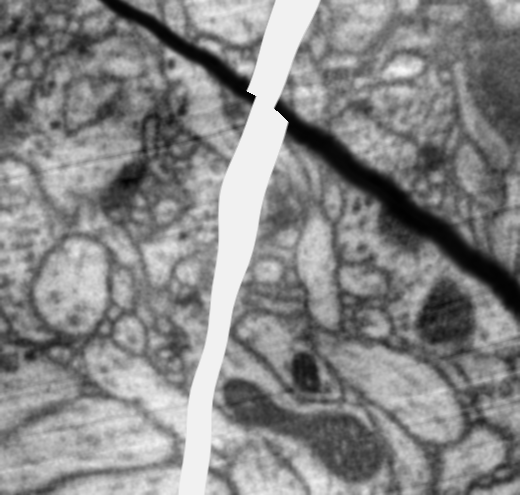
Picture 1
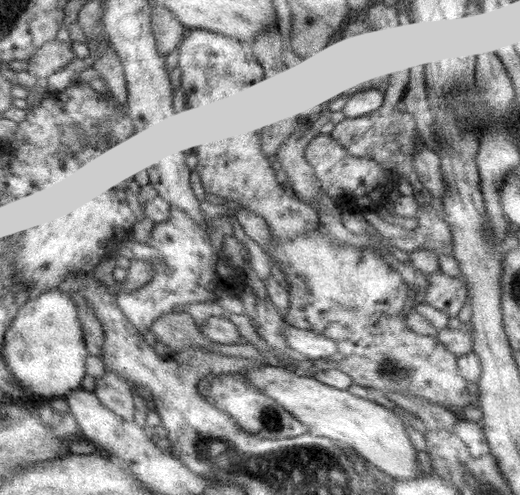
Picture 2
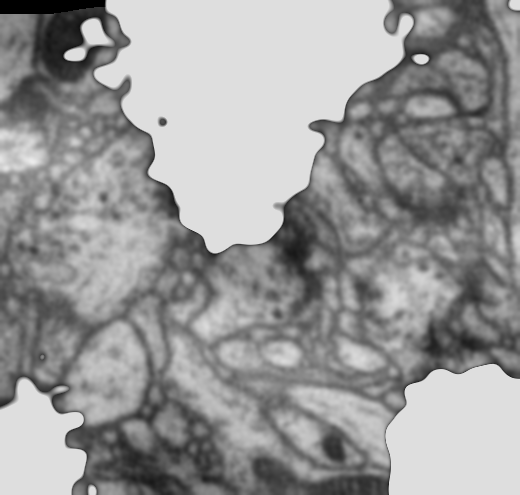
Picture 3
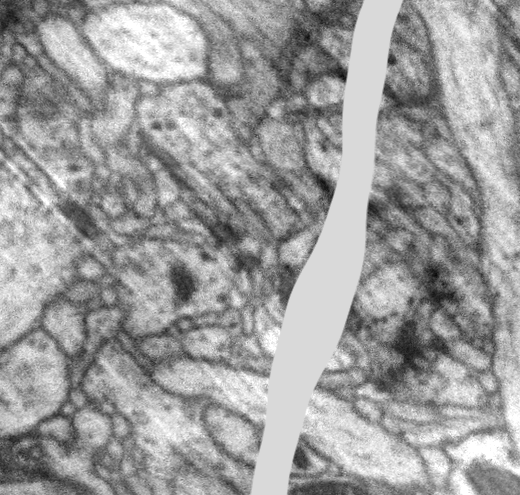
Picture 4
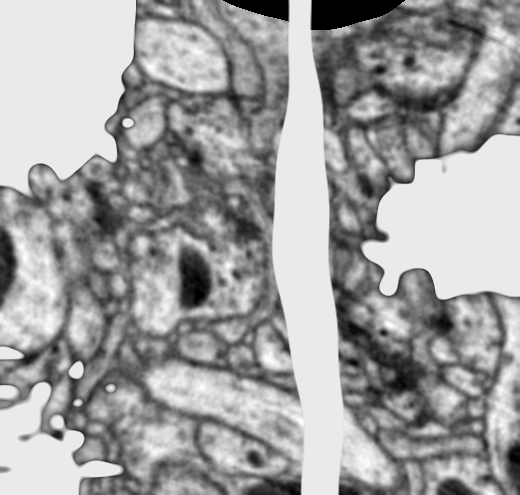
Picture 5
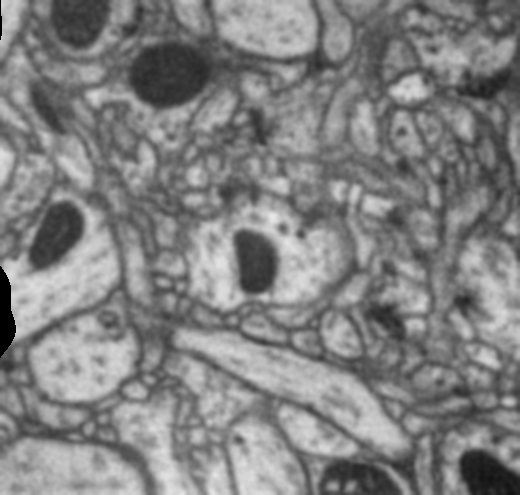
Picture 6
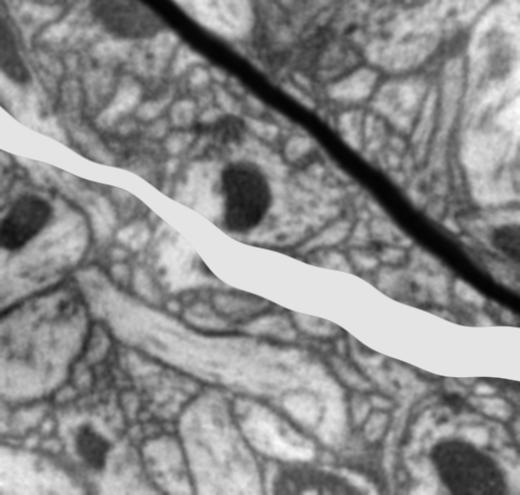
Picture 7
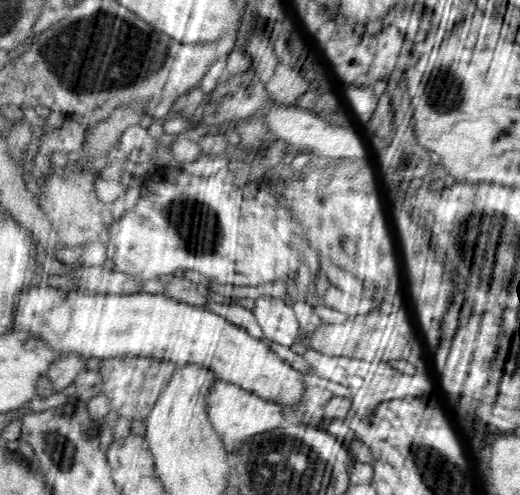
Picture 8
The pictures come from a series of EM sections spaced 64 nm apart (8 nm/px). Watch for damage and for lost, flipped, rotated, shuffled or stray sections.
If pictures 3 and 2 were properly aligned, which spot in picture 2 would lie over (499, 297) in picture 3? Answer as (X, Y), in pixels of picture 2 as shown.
(438, 279)

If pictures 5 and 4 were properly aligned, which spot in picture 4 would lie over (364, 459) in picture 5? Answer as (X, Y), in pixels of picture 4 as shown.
(367, 453)

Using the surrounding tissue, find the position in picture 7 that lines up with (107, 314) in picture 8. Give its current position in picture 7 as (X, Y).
(129, 309)

